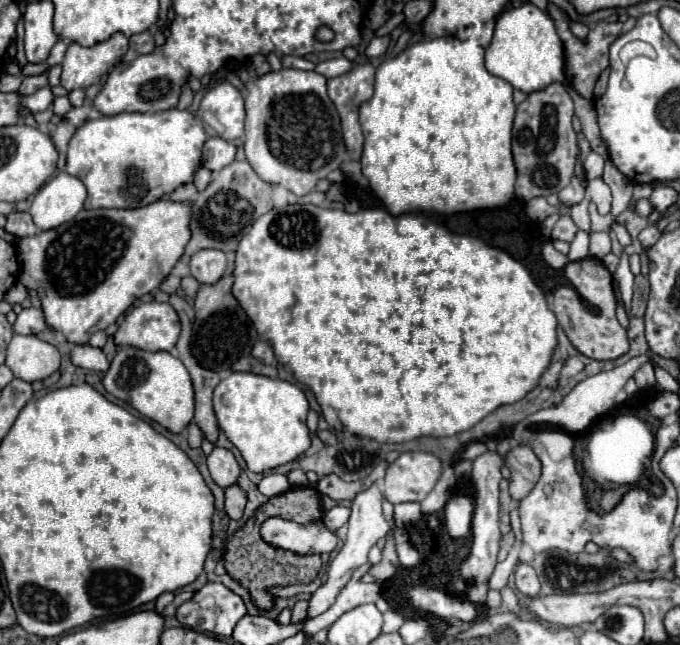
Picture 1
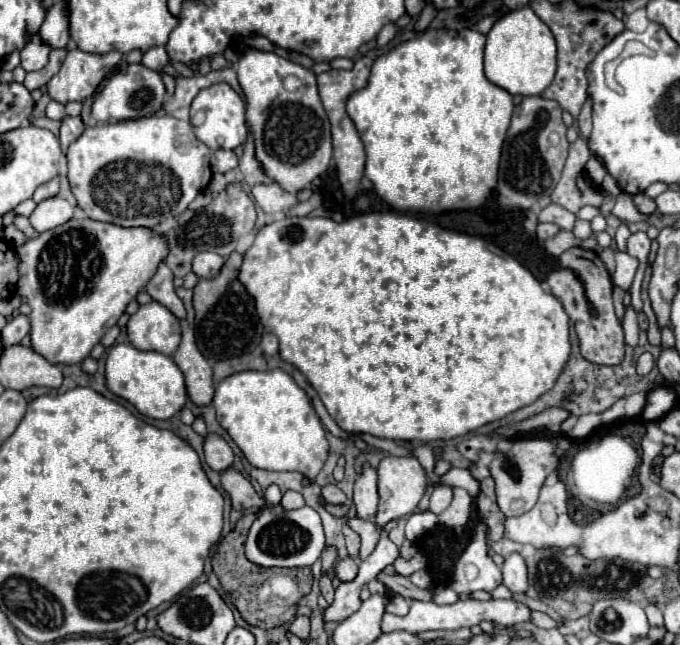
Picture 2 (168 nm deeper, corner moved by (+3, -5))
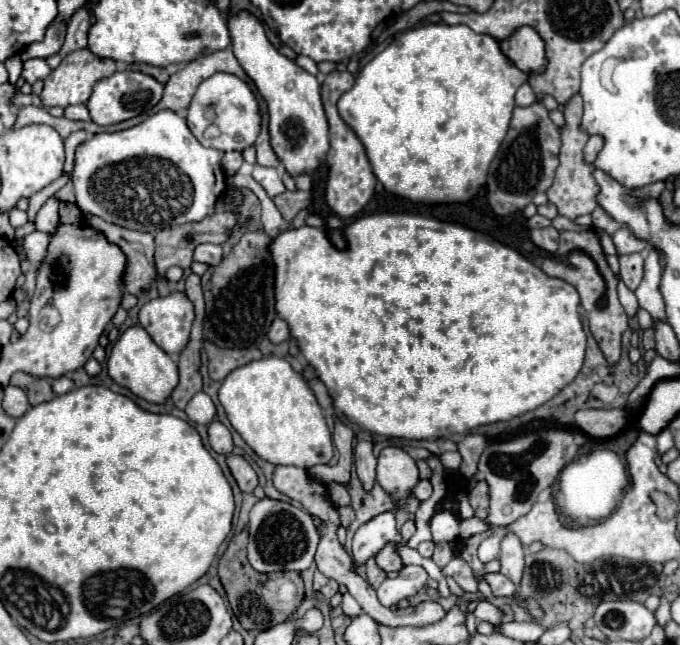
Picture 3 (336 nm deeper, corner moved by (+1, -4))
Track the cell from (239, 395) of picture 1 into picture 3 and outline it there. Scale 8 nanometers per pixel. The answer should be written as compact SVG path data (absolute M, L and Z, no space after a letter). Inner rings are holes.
M270 356L232 370L220 386L218 400L232 428L262 460L274 466L290 464L298 468L330 462L334 446L324 412L310 386L292 370L288 360Z

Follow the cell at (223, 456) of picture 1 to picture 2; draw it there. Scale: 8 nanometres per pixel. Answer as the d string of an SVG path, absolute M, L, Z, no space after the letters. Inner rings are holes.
M208 435L206 443L204 443L204 459L212 469L224 471L232 465L234 453L220 435Z

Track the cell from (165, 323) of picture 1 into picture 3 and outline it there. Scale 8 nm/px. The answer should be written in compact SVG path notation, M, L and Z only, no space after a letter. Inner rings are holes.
M180 292L166 298L154 298L138 312L138 324L166 354L180 354L186 348L192 320L194 306Z

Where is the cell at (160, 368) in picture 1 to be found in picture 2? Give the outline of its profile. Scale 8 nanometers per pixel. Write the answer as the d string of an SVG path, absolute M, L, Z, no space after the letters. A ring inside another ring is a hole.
M118 343L106 355L106 383L108 389L132 403L142 415L152 419L170 419L186 403L184 375L172 357L158 351L140 351L130 343Z

